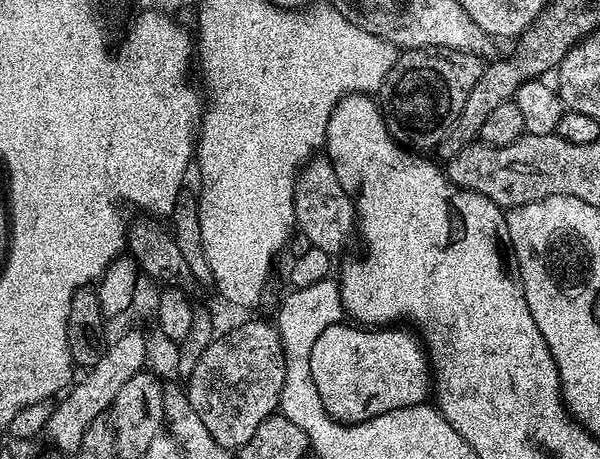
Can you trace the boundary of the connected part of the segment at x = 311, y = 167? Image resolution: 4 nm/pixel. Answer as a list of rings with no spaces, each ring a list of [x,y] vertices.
[[[314,155],[309,158],[308,161],[304,162],[300,166],[301,174],[298,177],[295,177],[295,184],[293,186],[293,219],[296,225],[296,228],[299,230],[299,233],[302,233],[303,236],[306,237],[308,244],[312,246],[314,249],[318,249],[319,251],[323,251],[324,253],[330,255],[336,255],[336,253],[341,253],[345,248],[349,245],[349,240],[352,239],[353,233],[355,237],[355,230],[358,228],[357,223],[357,207],[354,205],[353,200],[347,195],[347,191],[343,187],[343,183],[339,181],[339,175],[335,175],[335,167],[330,163],[328,156],[325,155]]]

